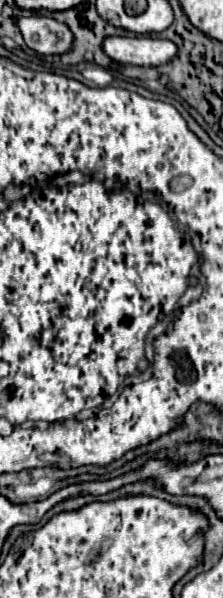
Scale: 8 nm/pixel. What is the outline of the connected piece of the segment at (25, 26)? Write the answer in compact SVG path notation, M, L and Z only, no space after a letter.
M18 18L18 28L28 48L38 54L64 54L74 46L74 34L70 32L70 28L54 18Z

